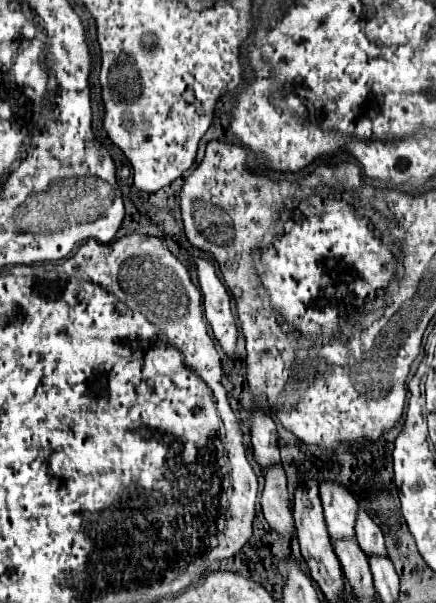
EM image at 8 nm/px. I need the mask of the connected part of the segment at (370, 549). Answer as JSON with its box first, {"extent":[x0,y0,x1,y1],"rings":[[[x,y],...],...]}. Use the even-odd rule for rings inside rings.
{"extent":[357,508,387,556],"rings":[[[359,508],[357,542],[359,542],[359,548],[363,548],[367,556],[387,556],[381,528],[367,516],[367,512],[363,512],[363,508]]]}

